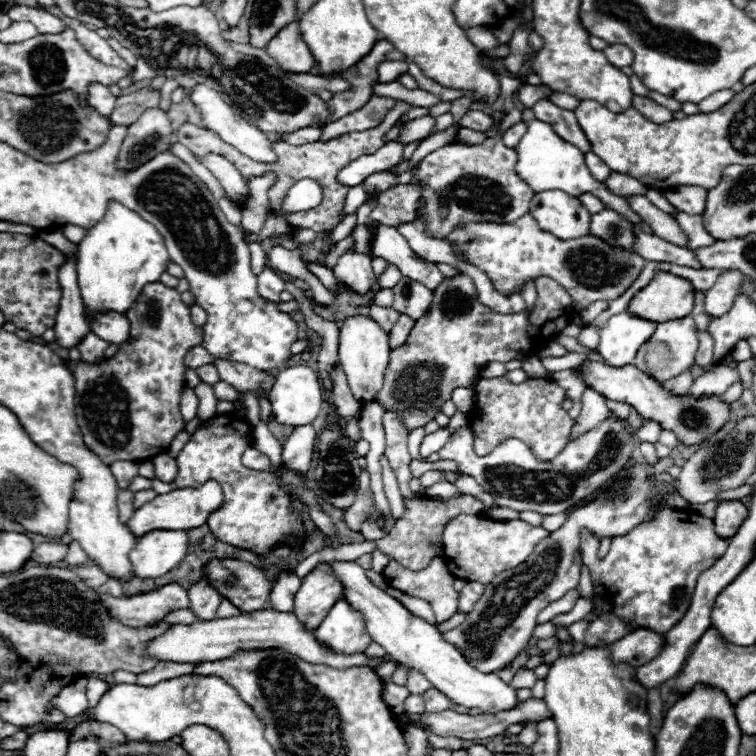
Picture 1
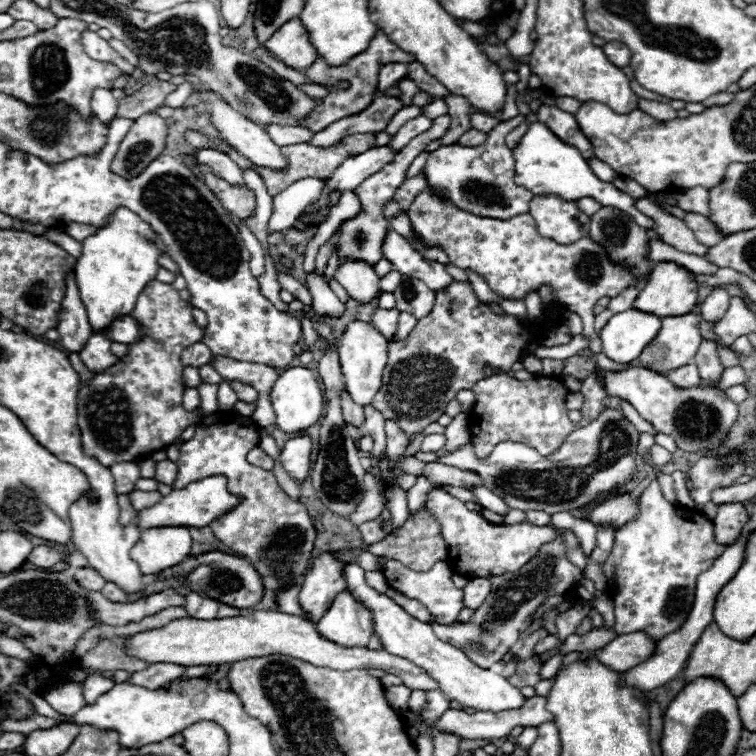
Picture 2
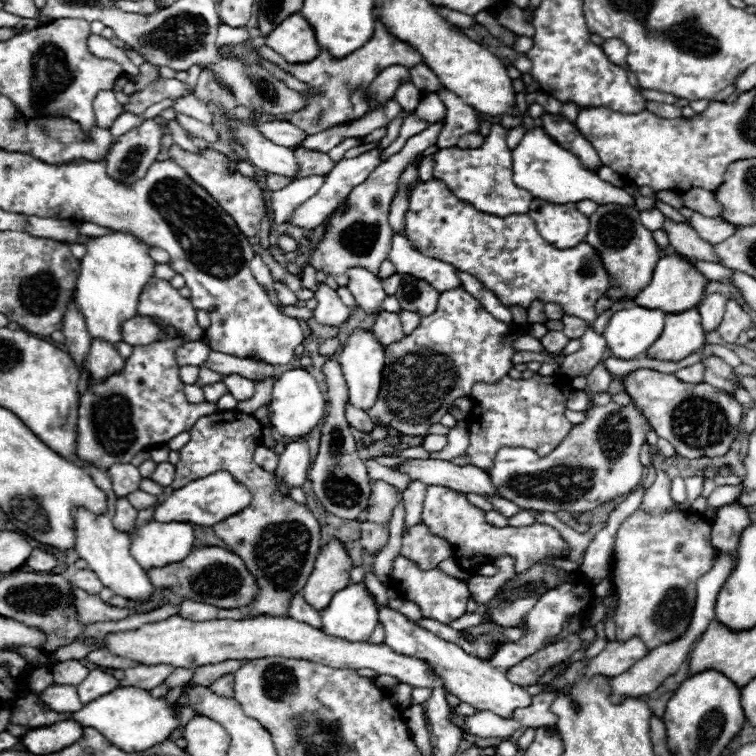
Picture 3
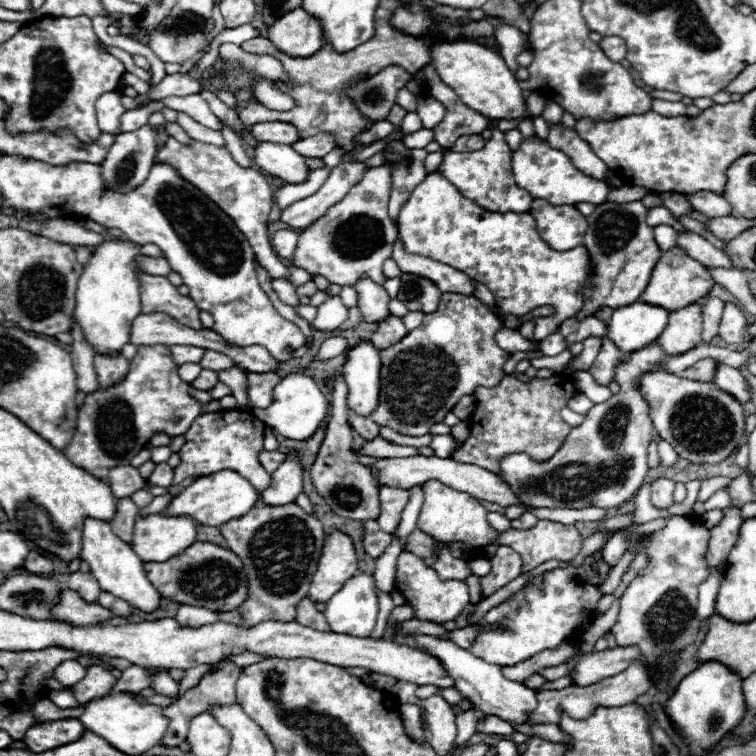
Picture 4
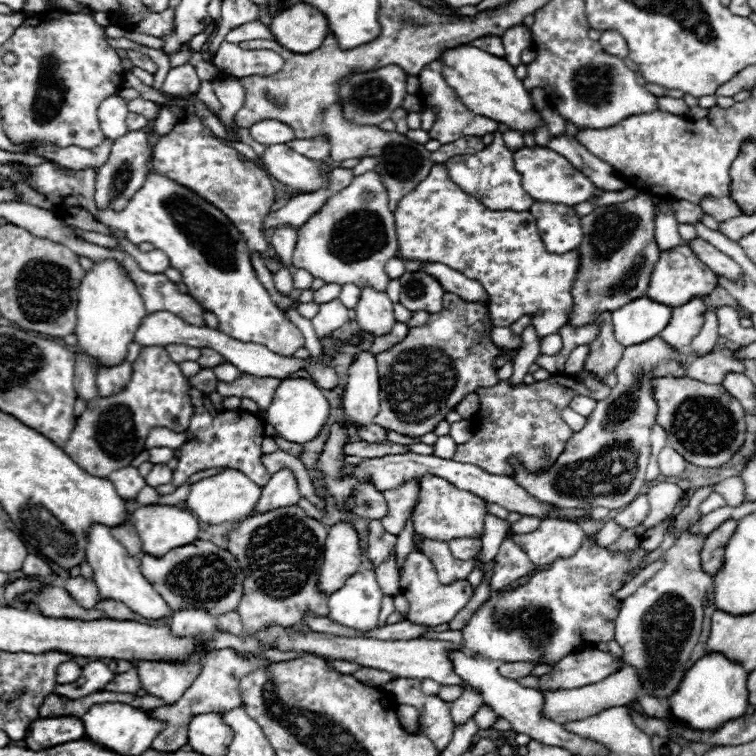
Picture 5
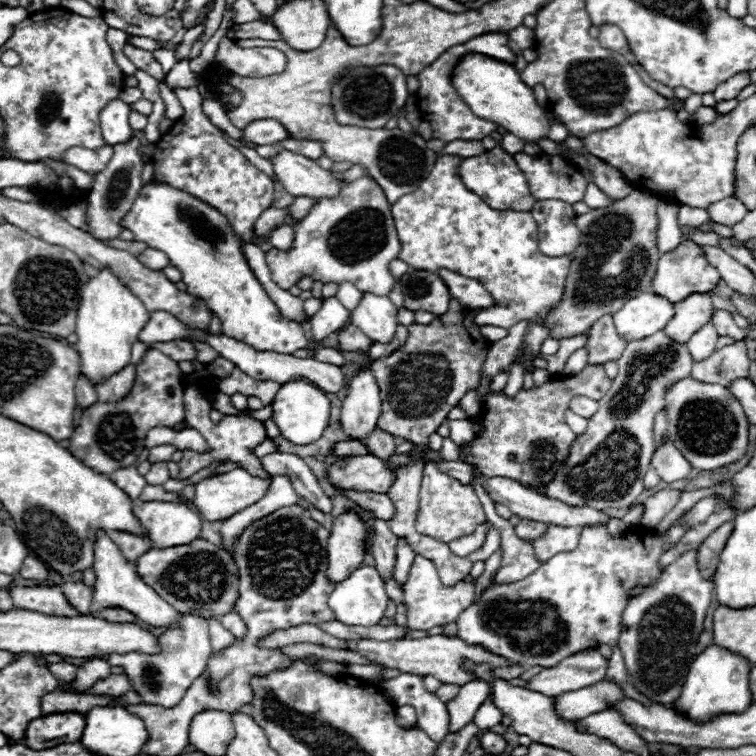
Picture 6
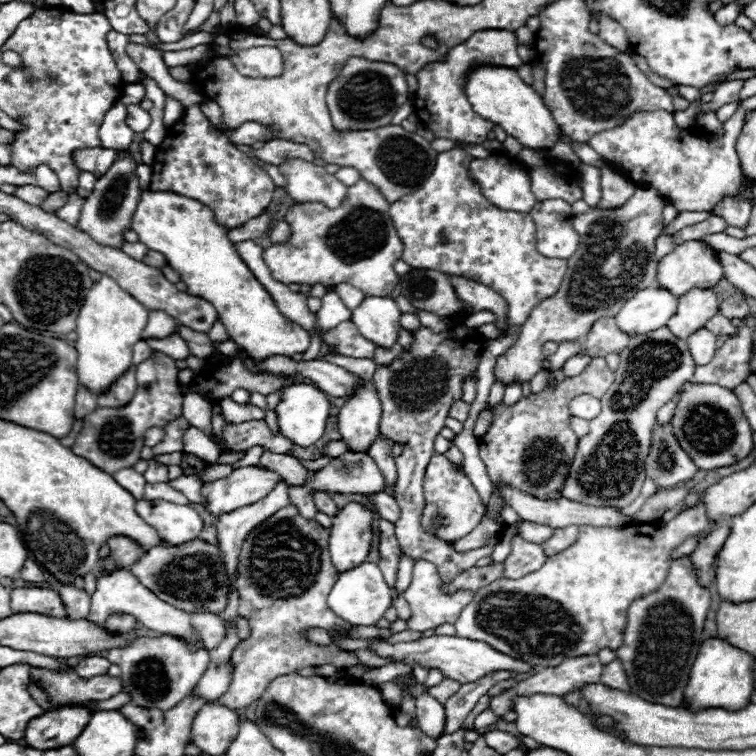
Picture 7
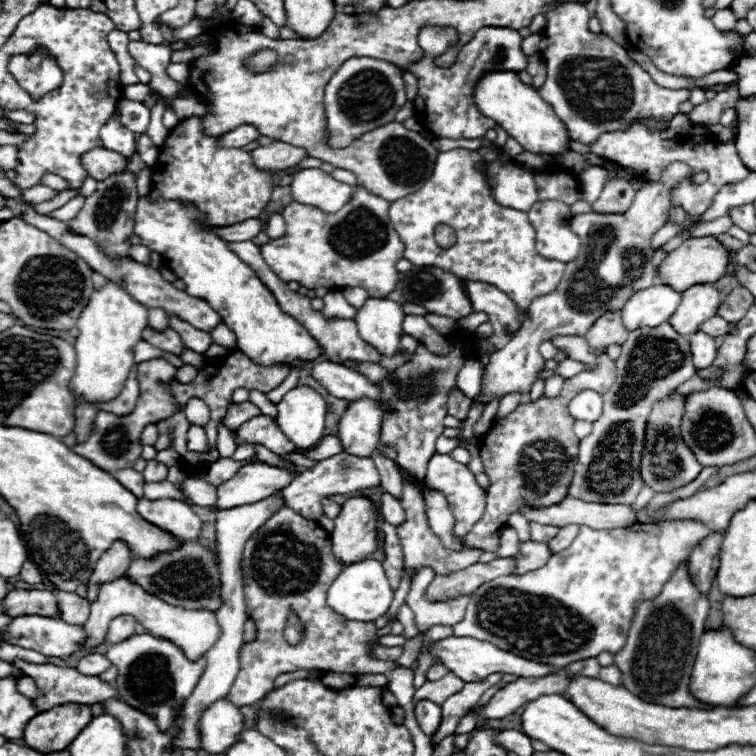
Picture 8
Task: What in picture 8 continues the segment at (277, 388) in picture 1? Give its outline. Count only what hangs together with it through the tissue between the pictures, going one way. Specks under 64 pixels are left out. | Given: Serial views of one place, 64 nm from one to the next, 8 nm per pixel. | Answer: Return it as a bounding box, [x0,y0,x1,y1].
[276,386,326,448]

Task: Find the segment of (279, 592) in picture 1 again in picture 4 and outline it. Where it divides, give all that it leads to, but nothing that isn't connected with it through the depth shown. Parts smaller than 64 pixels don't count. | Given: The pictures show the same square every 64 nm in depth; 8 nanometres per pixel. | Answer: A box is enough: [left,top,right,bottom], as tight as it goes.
[296,598,330,632]

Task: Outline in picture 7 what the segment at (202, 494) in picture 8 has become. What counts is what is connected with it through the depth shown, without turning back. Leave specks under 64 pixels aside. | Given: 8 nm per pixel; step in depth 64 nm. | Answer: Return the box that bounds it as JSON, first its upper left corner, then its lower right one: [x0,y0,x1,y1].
[168,476,202,504]

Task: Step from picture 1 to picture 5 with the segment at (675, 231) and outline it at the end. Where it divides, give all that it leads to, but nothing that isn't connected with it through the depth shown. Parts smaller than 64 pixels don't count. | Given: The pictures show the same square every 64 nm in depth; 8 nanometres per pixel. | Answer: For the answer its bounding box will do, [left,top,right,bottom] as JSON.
[686,238,742,280]

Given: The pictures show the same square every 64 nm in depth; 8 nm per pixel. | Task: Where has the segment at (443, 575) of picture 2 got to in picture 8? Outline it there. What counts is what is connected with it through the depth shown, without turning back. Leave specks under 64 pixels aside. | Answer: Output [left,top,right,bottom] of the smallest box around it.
[406,566,470,632]

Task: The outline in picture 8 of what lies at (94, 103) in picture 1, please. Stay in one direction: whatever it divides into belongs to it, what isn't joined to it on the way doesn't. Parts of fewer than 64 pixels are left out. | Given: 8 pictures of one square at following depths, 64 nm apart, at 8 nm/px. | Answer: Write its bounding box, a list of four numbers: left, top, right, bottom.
[100,110,136,158]

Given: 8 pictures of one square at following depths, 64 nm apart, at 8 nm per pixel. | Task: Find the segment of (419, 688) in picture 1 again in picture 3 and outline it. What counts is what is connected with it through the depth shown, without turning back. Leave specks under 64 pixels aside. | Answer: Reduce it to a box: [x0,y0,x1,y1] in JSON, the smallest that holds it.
[104,616,442,688]

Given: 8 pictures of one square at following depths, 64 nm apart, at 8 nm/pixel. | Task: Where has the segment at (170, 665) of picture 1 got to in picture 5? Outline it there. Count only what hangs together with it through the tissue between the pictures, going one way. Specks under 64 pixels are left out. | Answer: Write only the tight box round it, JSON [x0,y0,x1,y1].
[106,666,140,692]

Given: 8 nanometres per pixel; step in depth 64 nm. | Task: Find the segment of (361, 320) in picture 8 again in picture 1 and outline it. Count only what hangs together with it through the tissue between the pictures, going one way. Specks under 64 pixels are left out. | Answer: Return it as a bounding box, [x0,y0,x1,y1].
[334,250,376,292]

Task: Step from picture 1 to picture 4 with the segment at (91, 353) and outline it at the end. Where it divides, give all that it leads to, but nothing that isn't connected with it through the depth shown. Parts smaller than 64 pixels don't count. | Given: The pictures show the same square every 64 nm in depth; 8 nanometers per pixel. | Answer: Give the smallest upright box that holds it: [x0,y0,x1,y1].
[94,354,128,388]

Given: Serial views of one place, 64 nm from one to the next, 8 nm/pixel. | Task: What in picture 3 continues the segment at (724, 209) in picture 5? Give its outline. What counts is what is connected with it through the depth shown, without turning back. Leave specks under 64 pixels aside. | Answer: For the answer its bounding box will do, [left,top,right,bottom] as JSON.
[680,188,722,218]

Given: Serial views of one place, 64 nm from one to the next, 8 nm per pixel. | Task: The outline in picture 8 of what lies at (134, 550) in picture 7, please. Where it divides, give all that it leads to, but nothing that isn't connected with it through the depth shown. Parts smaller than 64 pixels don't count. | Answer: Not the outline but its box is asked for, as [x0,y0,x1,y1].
[90,540,134,584]

